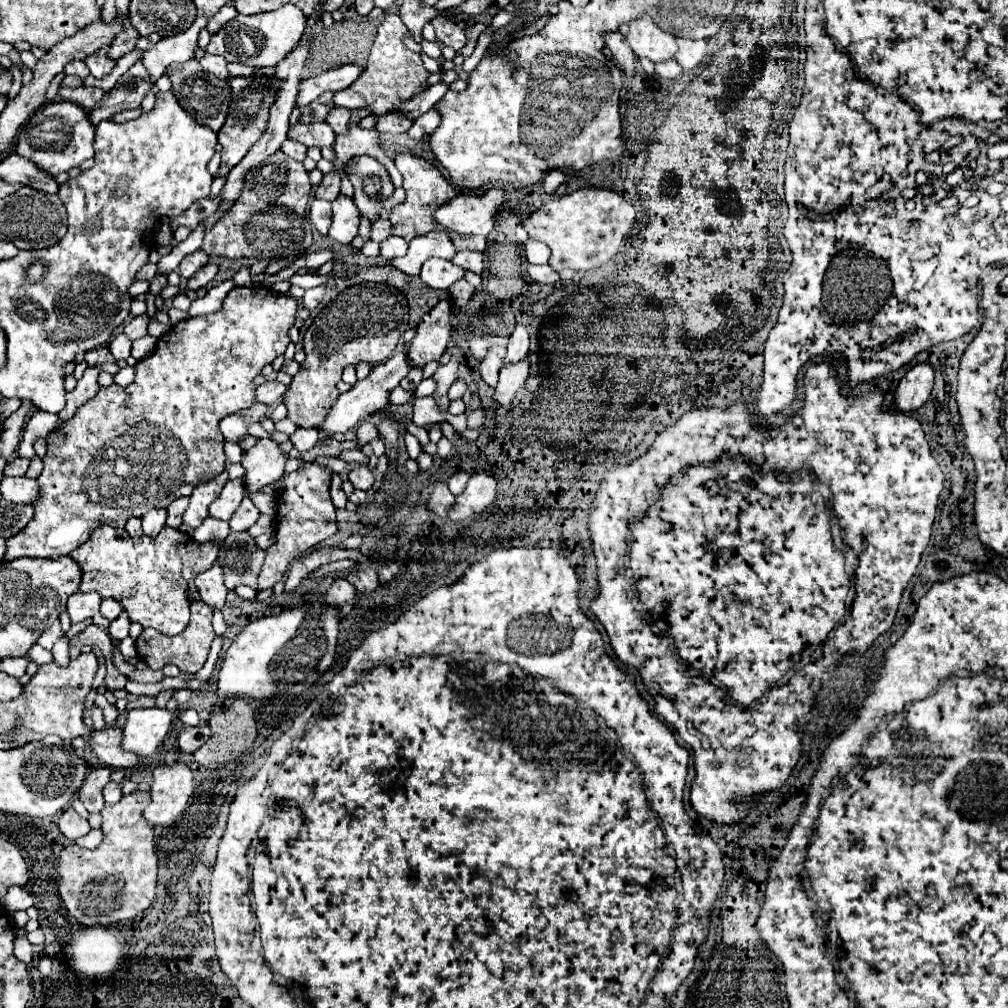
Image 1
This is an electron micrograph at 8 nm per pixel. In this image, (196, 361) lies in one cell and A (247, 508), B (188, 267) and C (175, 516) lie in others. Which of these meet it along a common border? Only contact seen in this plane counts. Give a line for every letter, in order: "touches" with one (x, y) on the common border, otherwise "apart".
A: apart
B: apart
C: touches (177, 498)

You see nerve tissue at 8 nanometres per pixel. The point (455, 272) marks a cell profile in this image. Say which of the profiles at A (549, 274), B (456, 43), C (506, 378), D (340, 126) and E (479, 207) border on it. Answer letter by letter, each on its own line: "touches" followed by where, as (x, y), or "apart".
A: apart
B: apart
C: apart
D: apart
E: apart

